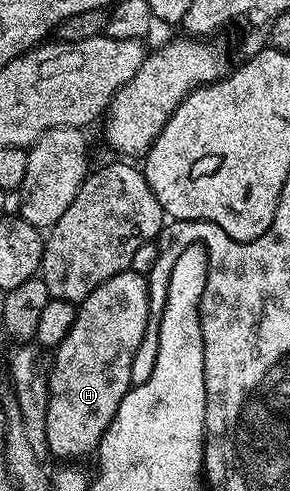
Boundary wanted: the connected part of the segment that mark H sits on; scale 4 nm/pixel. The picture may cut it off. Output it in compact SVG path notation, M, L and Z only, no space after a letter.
M131 269L122 270L117 276L105 280L105 284L101 284L96 290L89 292L87 299L78 303L75 319L73 320L73 328L69 328L65 340L61 340L61 344L54 347L55 363L52 364L51 370L49 369L49 377L47 379L47 415L45 416L47 448L52 455L55 453L57 457L63 458L59 460L79 460L75 458L83 458L86 454L94 455L96 453L98 444L103 439L103 433L109 428L109 424L113 420L121 400L132 387L131 365L133 364L133 352L137 352L137 344L141 344L141 336L145 336L147 318L150 314L152 312L147 307L147 278Z

